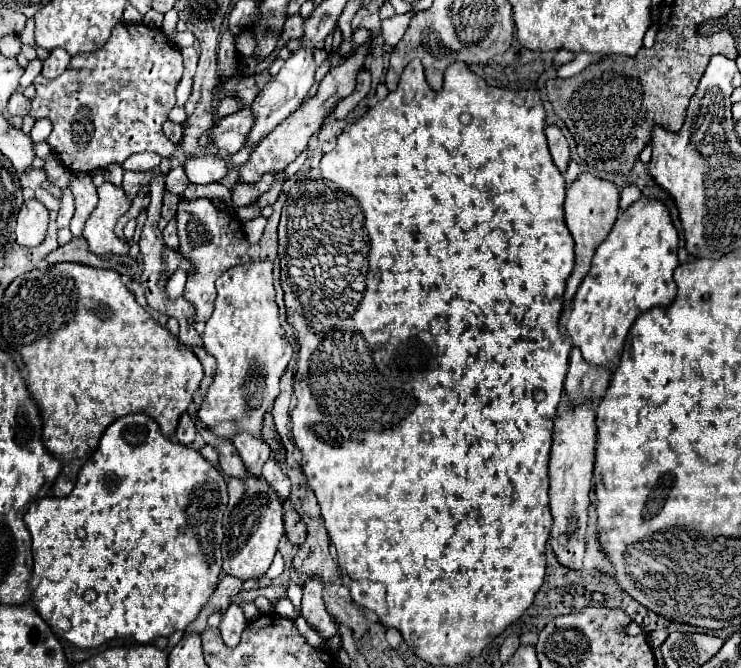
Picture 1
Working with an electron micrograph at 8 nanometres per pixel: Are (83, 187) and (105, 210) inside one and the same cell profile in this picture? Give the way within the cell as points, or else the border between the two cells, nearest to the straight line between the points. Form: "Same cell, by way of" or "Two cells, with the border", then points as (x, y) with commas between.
Two cells, with the border (83, 238), (83, 230), (86, 221), (88, 220), (88, 217), (92, 214), (92, 211), (96, 208), (97, 202), (99, 201), (97, 188)

